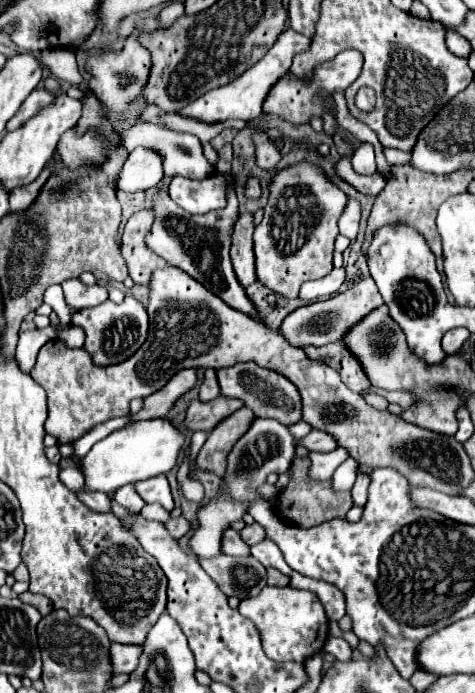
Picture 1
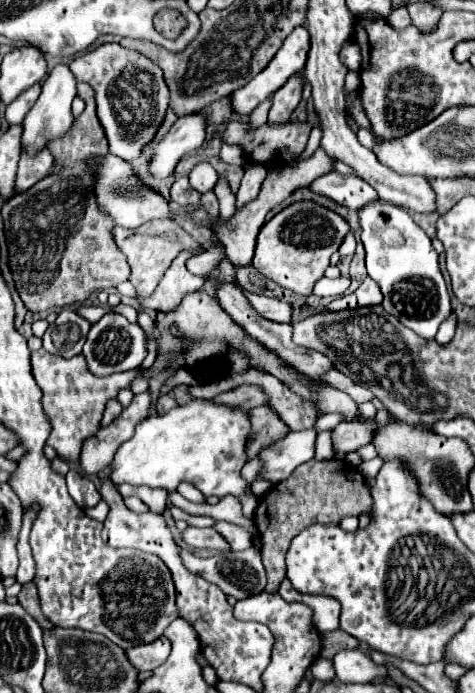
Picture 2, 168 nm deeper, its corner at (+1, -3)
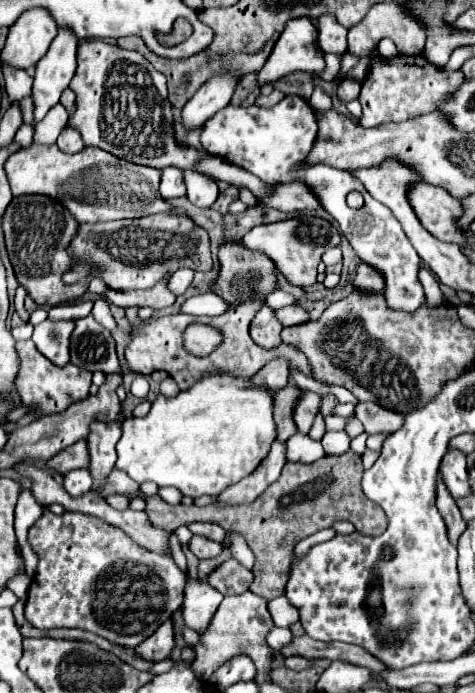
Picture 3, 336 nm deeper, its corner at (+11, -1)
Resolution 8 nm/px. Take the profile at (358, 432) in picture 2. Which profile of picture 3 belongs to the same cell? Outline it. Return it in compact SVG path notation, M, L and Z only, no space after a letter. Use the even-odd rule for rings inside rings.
M361 402L355 408L355 416L363 422L365 432L371 434L381 434L381 432L395 432L403 426L403 416L397 412L391 412L379 404L373 402Z

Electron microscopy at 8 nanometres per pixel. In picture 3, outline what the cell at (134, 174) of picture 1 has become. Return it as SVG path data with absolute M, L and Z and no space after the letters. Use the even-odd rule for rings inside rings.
M215 76L207 80L181 110L181 124L185 130L201 128L213 114L225 108L235 92L237 82L229 76Z

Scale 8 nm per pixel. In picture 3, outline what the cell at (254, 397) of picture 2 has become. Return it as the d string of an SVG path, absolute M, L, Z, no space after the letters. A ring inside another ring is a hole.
M271 360L269 364L265 364L255 376L251 376L249 380L255 386L265 386L265 390L279 390L287 386L287 376L289 376L289 368L285 360Z

